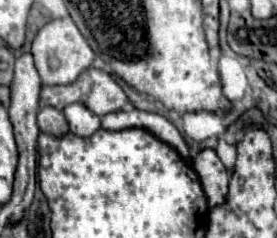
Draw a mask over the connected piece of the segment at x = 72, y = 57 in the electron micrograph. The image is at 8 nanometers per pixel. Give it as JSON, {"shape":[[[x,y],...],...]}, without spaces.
{"shape":[[[70,16],[50,20],[44,28],[40,28],[40,32],[36,34],[36,38],[32,42],[32,56],[34,56],[36,68],[40,72],[42,84],[46,84],[46,86],[72,84],[84,70],[90,68],[92,60],[96,58],[96,54],[92,52],[86,38],[80,34],[80,30],[76,28],[76,24],[72,22]]]}

